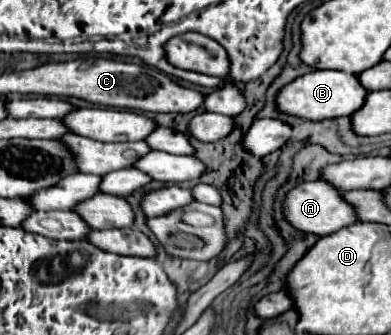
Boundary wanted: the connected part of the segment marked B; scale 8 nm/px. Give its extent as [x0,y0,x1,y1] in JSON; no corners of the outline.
[277,69,369,121]

